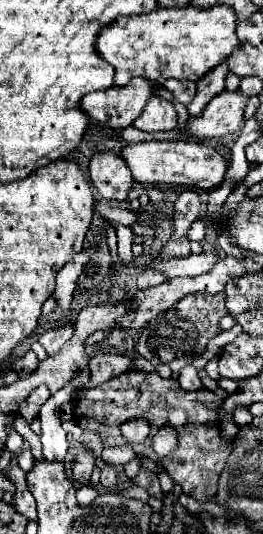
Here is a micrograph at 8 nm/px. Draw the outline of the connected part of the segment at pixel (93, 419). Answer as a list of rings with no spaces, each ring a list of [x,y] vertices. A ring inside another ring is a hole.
[[[123,372],[103,386],[83,392],[81,400],[75,400],[75,422],[85,430],[95,430],[101,436],[103,446],[123,446],[127,440],[121,436],[119,426],[133,418],[145,418],[151,426],[151,436],[161,426],[179,428],[179,452],[177,468],[173,468],[173,480],[183,488],[185,494],[193,496],[197,502],[213,500],[217,494],[217,480],[229,456],[223,456],[225,438],[221,438],[219,426],[219,406],[221,396],[211,390],[185,392],[175,378],[161,378],[155,372]],[[119,422],[119,424],[117,424]]]

